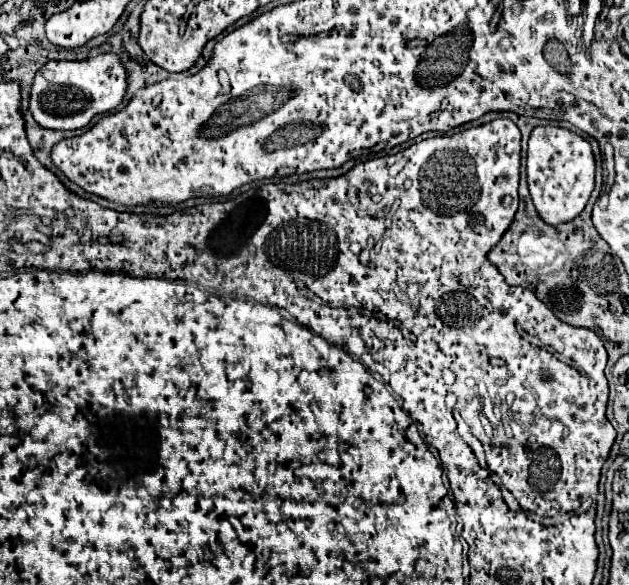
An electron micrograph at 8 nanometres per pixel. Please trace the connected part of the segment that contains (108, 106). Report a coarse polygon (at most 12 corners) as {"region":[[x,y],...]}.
{"region":[[119,54],[47,62],[29,110],[51,130],[85,128],[123,102]]}

